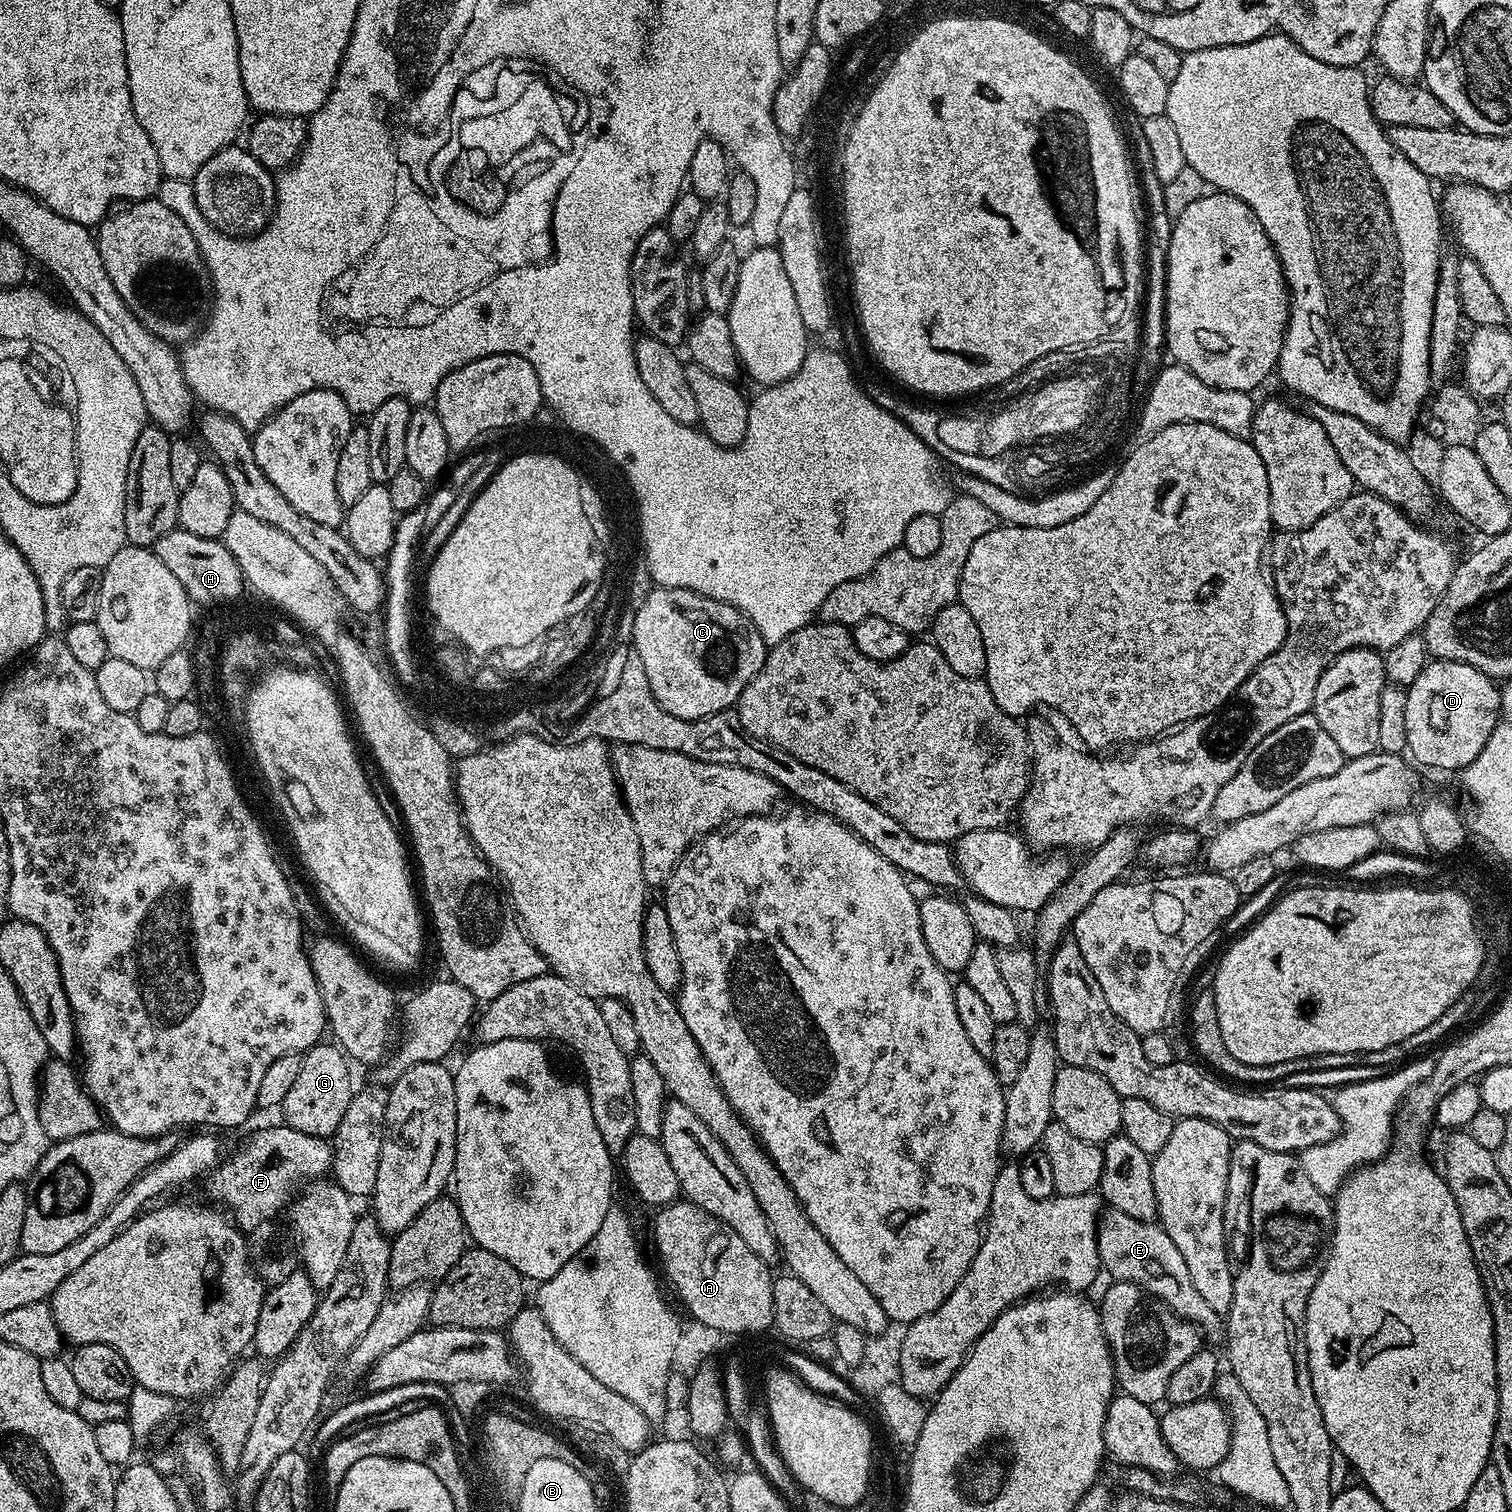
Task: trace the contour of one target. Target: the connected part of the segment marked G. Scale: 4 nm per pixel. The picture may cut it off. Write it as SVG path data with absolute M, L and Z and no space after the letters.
M332 1042L315 1044L303 1053L298 1078L282 1105L283 1123L294 1130L302 1130L302 1134L331 1138L338 1130L338 1122L342 1122L346 1106L350 1106L354 1095L352 1072L348 1067L348 1057Z

